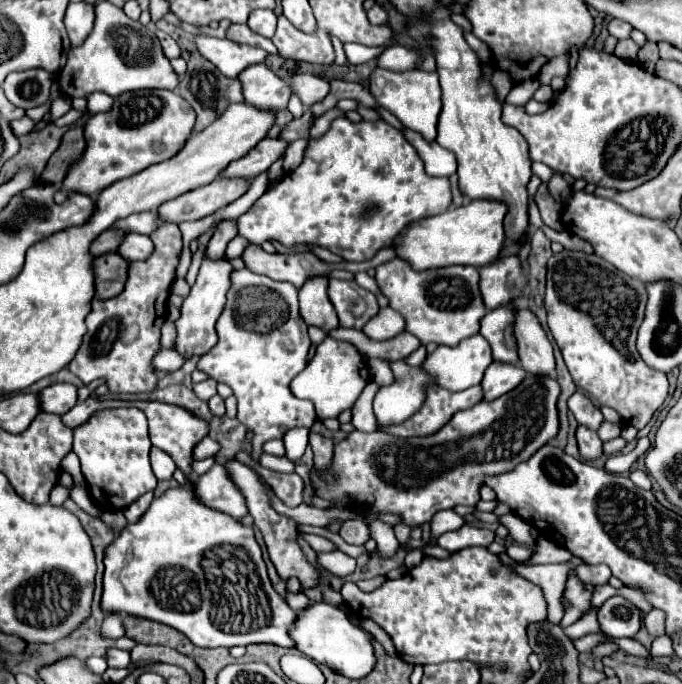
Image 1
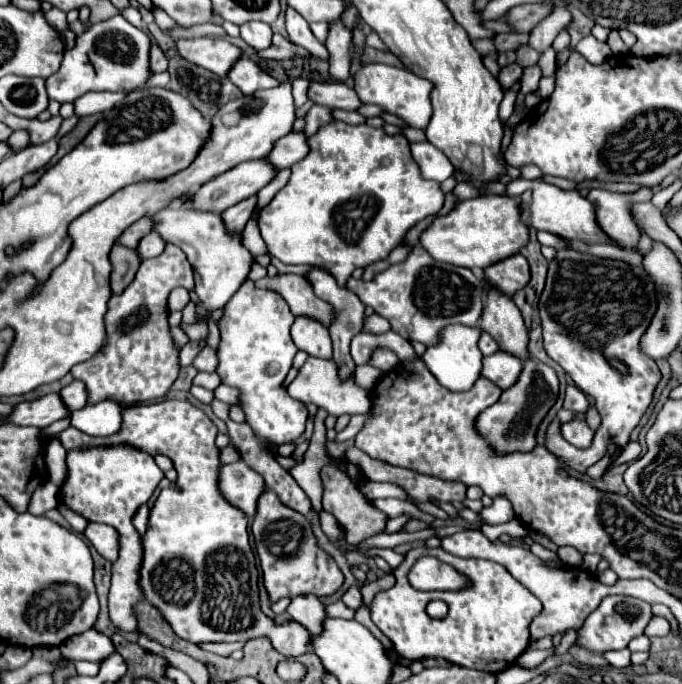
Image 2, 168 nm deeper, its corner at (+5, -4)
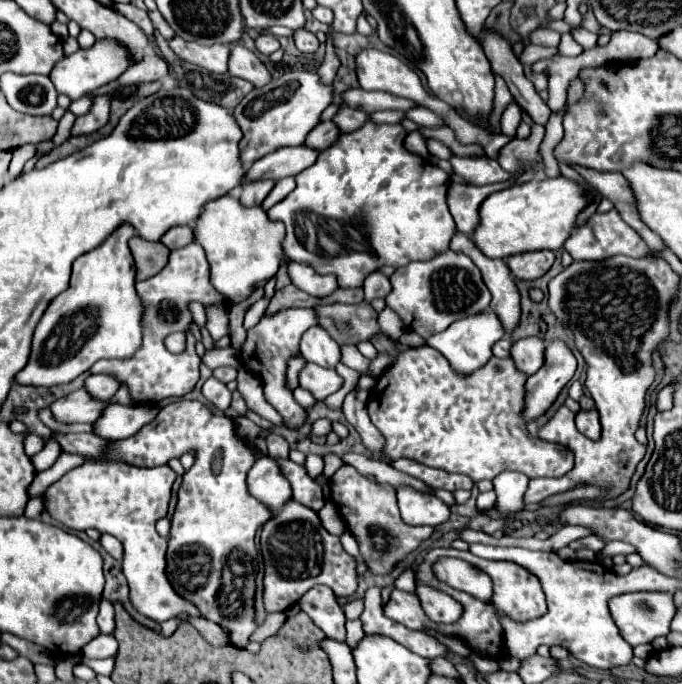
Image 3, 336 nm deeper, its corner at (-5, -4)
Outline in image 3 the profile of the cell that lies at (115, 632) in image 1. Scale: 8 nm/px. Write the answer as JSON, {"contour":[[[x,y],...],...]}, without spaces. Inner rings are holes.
{"contour":[[[53,432],[52,436],[56,437],[62,451],[82,454],[88,458],[86,464],[72,468],[46,490],[46,510],[52,514],[52,518],[72,530],[96,528],[100,532],[108,532],[122,542],[122,572],[128,580],[130,602],[142,616],[154,622],[164,622],[182,614],[192,618],[200,616],[194,604],[186,602],[172,590],[164,574],[166,538],[162,538],[154,528],[156,520],[168,512],[170,490],[176,480],[176,472],[168,464],[154,468],[136,468],[120,460],[102,460],[102,454],[110,441],[94,433]]]}

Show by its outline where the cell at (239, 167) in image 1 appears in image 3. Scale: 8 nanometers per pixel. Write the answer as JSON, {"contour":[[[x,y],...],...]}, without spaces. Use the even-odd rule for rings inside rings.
{"contour":[[[320,122],[316,126],[316,130],[310,130],[310,134],[306,136],[304,146],[310,146],[312,150],[322,152],[322,150],[326,150],[338,138],[338,134],[340,132],[338,132],[334,122]]]}

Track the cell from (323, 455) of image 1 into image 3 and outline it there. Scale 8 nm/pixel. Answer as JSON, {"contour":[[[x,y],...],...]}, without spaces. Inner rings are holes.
{"contour":[[[344,464],[332,478],[330,478],[330,498],[336,504],[338,512],[342,514],[348,530],[356,538],[360,546],[360,554],[366,560],[368,568],[374,574],[386,574],[392,566],[402,560],[406,554],[416,550],[422,540],[426,540],[434,528],[432,526],[410,526],[404,524],[400,518],[400,510],[396,504],[396,492],[388,484],[372,484],[364,478],[354,466]]]}

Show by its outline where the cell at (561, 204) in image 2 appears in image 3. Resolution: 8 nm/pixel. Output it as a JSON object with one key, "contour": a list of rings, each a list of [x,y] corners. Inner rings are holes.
{"contour":[[[454,156],[450,164],[454,168],[454,174],[458,174],[466,184],[474,186],[506,182],[508,176],[512,176],[506,170],[502,170],[496,160],[490,160],[487,156]]]}

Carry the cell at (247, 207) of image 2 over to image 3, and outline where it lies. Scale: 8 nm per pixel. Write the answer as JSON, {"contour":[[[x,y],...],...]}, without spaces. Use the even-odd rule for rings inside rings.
{"contour":[[[258,180],[258,182],[246,182],[240,188],[240,202],[242,206],[260,206],[268,192],[272,190],[274,180]]]}

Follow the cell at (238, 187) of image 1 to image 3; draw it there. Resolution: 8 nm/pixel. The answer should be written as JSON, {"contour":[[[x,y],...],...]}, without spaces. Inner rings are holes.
{"contour":[[[288,146],[280,148],[272,154],[266,154],[264,158],[256,160],[250,170],[244,176],[244,182],[256,182],[258,178],[270,178],[280,180],[286,176],[296,176],[304,168],[312,166],[318,158],[316,150],[310,150],[306,146]]]}

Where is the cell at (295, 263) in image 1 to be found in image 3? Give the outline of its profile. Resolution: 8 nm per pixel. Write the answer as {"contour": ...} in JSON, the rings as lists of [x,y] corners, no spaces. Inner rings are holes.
{"contour":[[[368,302],[360,304],[326,304],[314,306],[318,324],[340,344],[364,342],[380,332],[376,324],[376,310]]]}

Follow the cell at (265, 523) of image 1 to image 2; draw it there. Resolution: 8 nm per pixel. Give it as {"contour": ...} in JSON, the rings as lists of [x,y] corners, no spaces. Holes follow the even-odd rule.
{"contour":[[[272,490],[260,496],[258,514],[252,522],[252,534],[264,574],[264,586],[272,604],[280,598],[294,598],[296,594],[308,592],[316,596],[330,596],[344,584],[344,574],[334,558],[318,548],[316,536],[310,528],[310,518],[284,506]]]}

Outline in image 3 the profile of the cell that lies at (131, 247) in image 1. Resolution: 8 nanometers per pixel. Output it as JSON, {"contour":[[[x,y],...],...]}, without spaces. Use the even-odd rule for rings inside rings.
{"contour":[[[174,226],[160,238],[160,242],[164,246],[168,246],[168,250],[178,250],[178,248],[190,244],[192,240],[194,240],[194,236],[192,236],[190,226]]]}

